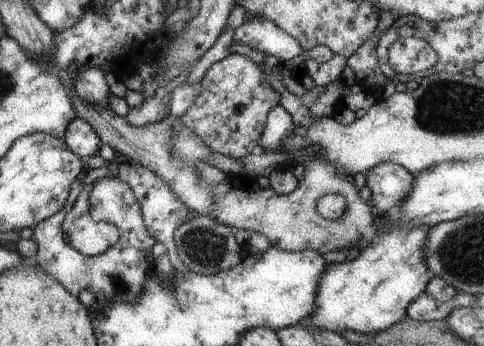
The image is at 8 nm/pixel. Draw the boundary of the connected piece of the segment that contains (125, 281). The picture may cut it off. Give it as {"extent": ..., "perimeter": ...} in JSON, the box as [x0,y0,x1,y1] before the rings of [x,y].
{"extent":[31,177,156,302],"perimeter":[[[102,177],[98,179],[89,192],[92,202],[92,214],[96,220],[112,223],[118,228],[120,235],[118,242],[110,246],[106,252],[90,257],[84,256],[64,240],[62,221],[74,205],[81,191],[80,178],[77,178],[69,190],[66,204],[50,218],[39,222],[32,231],[31,239],[36,242],[34,262],[50,273],[64,288],[74,296],[80,294],[84,288],[90,288],[95,294],[103,292],[106,299],[136,302],[142,292],[143,284],[148,272],[152,268],[153,258],[151,250],[156,242],[144,226],[141,206],[133,190],[118,177]]]}

